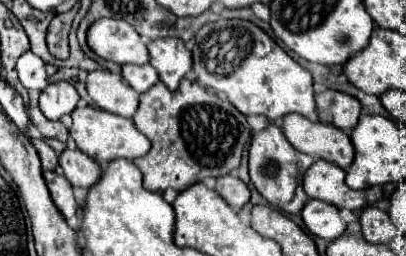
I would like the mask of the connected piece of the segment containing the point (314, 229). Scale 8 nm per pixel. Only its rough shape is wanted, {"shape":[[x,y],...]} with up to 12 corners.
{"shape":[[308,200],[302,220],[310,234],[334,240],[346,230],[338,210]]}

